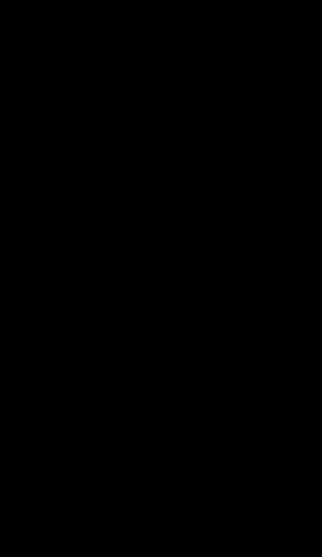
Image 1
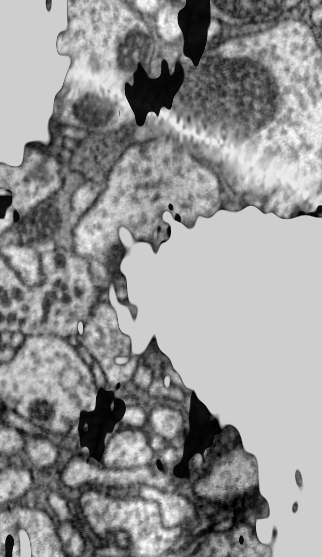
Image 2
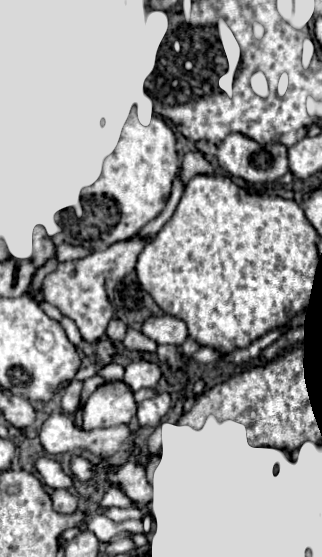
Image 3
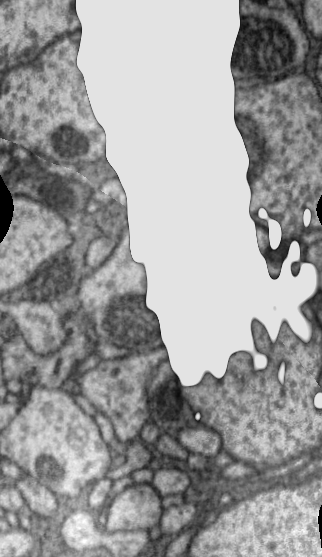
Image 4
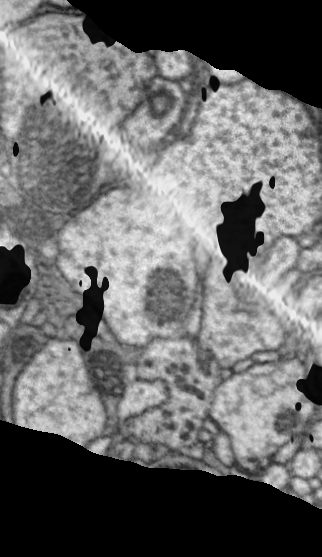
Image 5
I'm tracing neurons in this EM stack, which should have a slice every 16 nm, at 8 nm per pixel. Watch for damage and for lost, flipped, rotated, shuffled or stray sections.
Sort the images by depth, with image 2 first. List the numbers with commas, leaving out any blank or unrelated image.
2, 5, 3, 4

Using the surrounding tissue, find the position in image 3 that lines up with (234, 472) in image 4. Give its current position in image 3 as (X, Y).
(204, 357)

